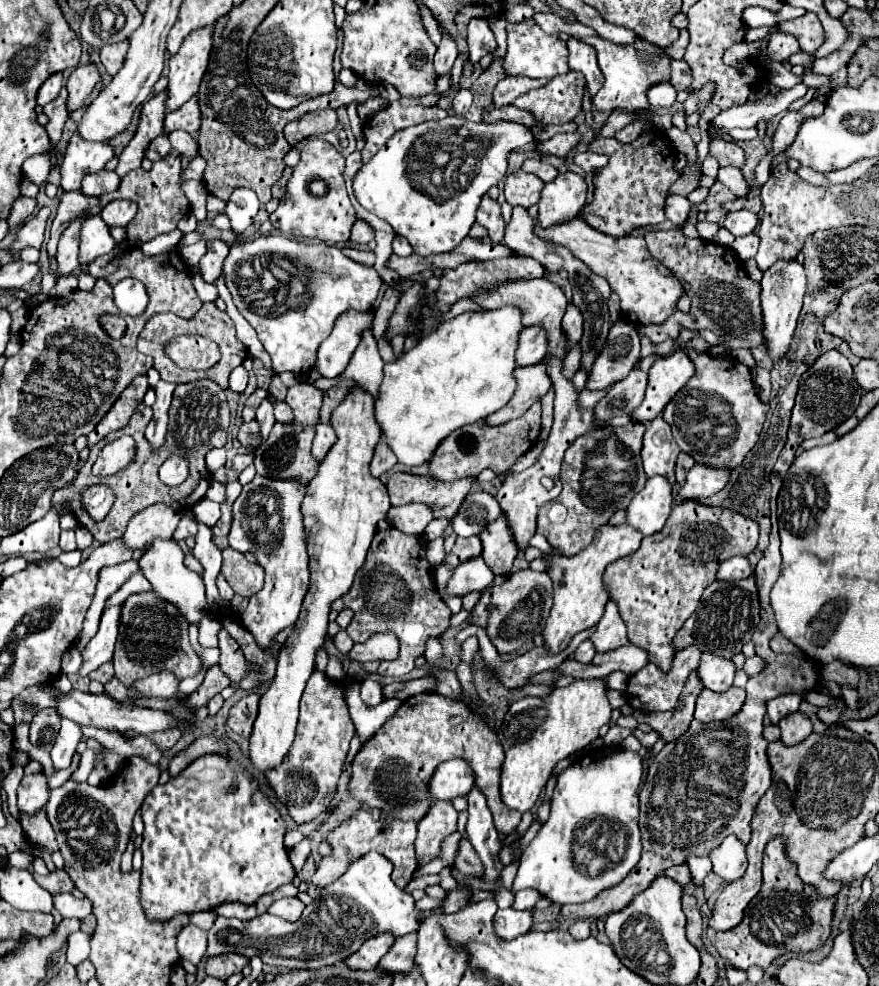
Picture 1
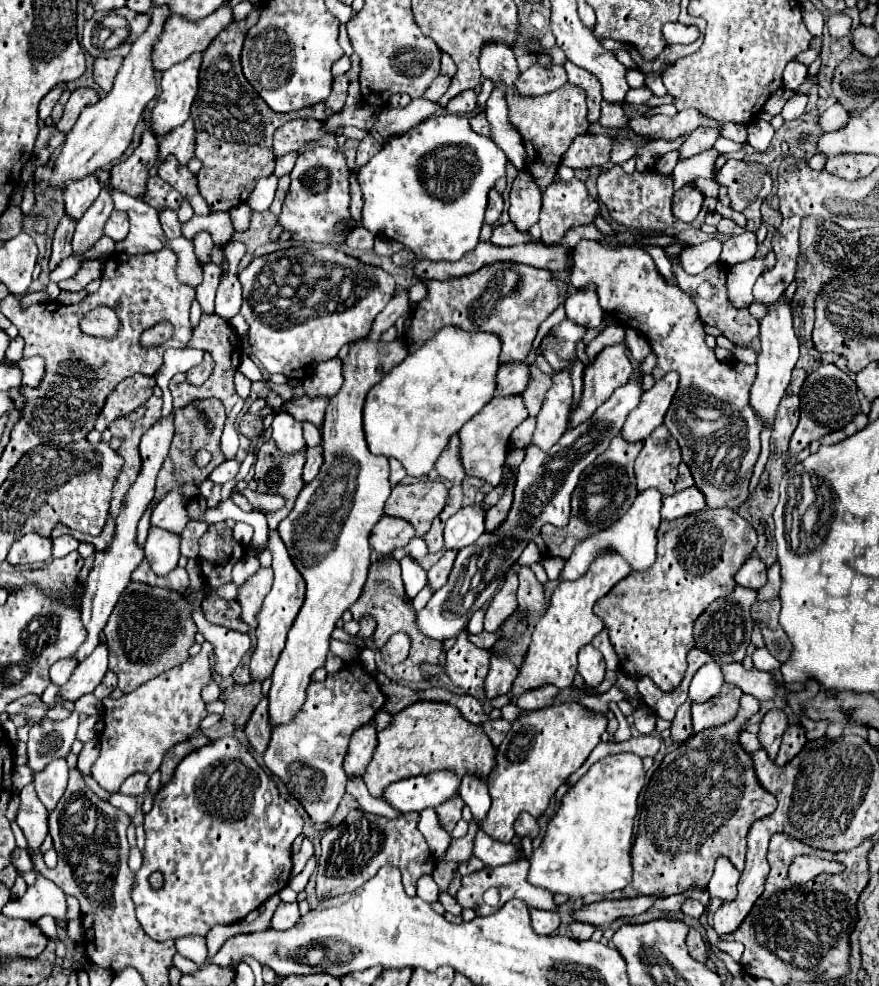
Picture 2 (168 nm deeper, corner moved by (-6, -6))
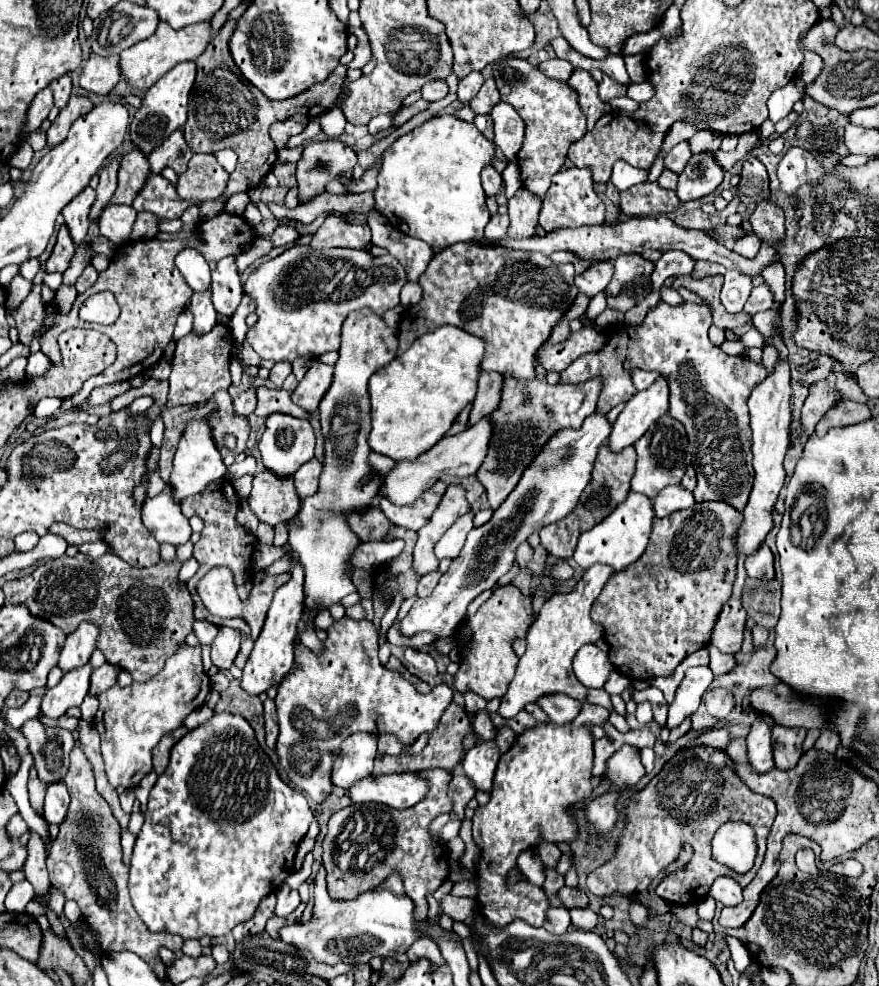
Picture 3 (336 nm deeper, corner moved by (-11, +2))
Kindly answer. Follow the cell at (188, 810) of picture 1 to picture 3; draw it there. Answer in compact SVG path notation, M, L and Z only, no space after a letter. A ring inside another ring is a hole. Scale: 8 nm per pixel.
M215 713L207 723L189 731L181 741L175 743L175 747L171 751L171 761L169 761L165 773L157 779L155 787L151 789L149 807L147 807L147 813L145 813L145 823L143 823L141 833L137 835L135 853L133 853L133 859L131 859L129 893L131 893L133 907L137 909L137 913L141 915L141 919L145 921L145 925L151 931L165 931L165 933L181 935L183 939L201 939L205 935L209 935L209 937L227 935L227 933L231 933L231 929L235 925L253 917L259 901L263 897L267 897L271 891L277 889L279 879L283 879L283 875L293 871L293 859L295 859L295 853L297 853L297 843L305 837L311 821L313 821L313 811L309 807L307 797L281 781L277 769L273 767L273 763L265 755L265 751L261 755L261 747L255 739L255 731L251 729L251 725L241 715Z

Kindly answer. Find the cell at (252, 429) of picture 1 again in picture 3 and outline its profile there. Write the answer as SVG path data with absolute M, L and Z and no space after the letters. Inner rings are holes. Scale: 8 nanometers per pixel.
M249 389L249 391L245 391L243 395L239 395L235 401L235 411L237 411L237 415L251 415L251 413L255 413L255 405L257 405L257 401L255 401L255 389Z

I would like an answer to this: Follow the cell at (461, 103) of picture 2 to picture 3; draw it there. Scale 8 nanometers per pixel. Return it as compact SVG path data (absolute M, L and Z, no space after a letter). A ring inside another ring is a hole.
M469 73L465 79L459 79L459 89L457 89L457 99L461 103L469 103L469 99L473 99L473 95L477 95L477 91L483 85L483 75L481 73Z

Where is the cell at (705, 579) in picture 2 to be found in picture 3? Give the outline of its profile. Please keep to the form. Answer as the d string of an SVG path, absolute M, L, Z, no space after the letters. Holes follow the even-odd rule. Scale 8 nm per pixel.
M703 501L669 517L653 519L653 533L645 555L631 567L617 571L591 609L591 617L605 627L609 659L619 673L633 679L673 675L681 659L709 643L713 623L729 599L735 581L737 551L733 539L737 537L737 527L741 527L741 513L725 501Z

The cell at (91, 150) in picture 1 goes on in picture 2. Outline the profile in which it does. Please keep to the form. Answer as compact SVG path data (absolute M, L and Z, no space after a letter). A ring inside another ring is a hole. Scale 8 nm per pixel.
M88 175L82 181L68 183L64 189L64 205L66 205L66 215L74 221L78 221L84 211L92 205L96 195L100 193L100 181L96 175Z

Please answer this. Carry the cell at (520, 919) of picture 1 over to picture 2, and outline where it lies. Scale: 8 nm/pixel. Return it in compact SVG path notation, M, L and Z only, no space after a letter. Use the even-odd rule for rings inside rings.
M530 911L532 929L538 935L552 935L560 927L560 915L552 911Z

